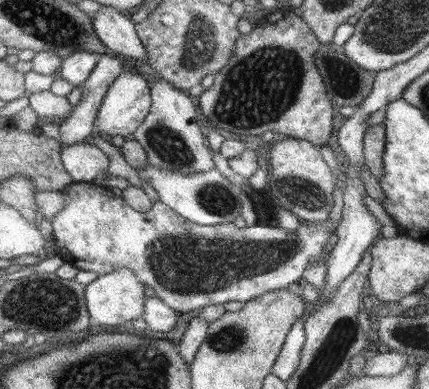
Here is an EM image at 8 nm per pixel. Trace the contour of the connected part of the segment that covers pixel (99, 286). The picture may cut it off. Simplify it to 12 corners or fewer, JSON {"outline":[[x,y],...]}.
{"outline":[[126,268],[86,286],[92,322],[142,316],[143,284]]}

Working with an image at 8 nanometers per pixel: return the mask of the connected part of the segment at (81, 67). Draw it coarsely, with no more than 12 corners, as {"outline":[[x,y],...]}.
{"outline":[[97,52],[64,58],[61,79],[82,88],[100,62]]}

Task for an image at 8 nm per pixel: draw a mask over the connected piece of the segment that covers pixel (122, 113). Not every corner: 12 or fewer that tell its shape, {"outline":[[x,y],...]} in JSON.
{"outline":[[123,72],[108,90],[96,126],[130,138],[150,109],[150,89]]}

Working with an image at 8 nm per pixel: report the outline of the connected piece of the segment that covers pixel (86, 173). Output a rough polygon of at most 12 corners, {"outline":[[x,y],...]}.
{"outline":[[91,141],[63,148],[75,182],[104,177],[109,156]]}

